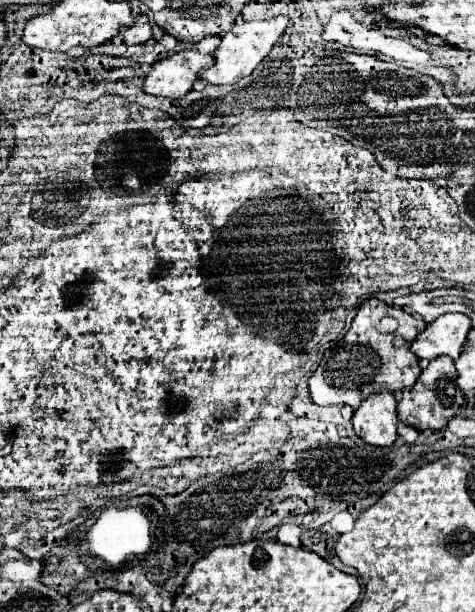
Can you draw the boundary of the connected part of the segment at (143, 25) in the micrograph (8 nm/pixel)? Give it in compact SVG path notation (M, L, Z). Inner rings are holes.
M142 16L132 28L122 28L120 36L124 44L144 44L152 38L152 26L146 16Z

